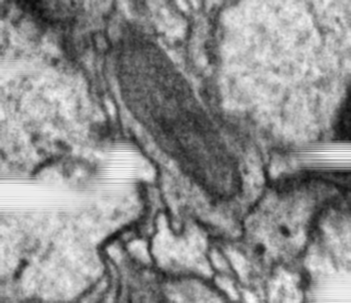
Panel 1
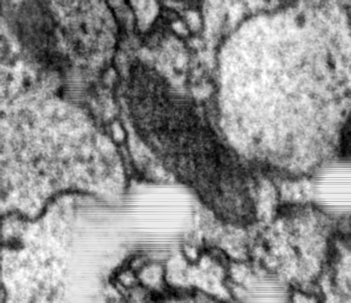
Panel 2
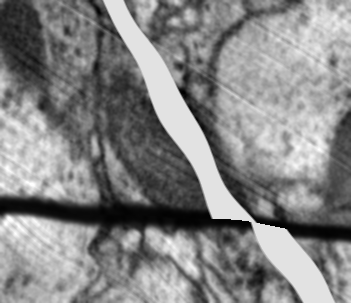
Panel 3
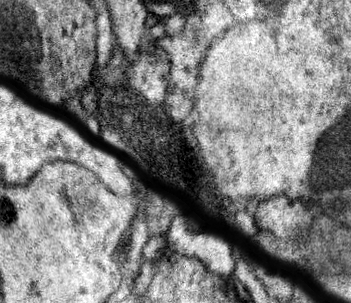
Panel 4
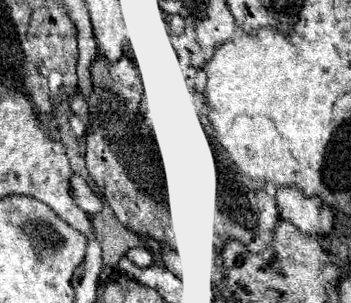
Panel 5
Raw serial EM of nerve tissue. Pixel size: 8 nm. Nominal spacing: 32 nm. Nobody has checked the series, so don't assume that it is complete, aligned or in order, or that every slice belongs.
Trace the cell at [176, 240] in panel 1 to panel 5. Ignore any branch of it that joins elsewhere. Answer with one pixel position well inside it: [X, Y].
[175, 291]

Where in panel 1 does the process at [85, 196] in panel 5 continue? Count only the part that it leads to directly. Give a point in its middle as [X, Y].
[145, 168]

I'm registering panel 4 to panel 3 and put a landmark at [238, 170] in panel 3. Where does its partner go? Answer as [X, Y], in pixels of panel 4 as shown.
[223, 184]

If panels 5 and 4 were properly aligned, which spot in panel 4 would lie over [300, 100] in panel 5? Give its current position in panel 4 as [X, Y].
[286, 110]

